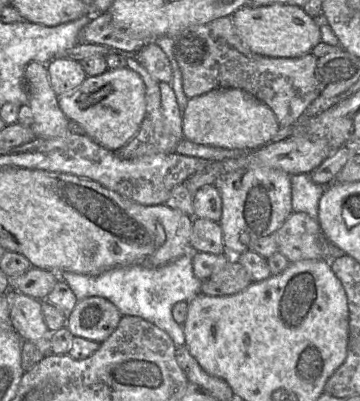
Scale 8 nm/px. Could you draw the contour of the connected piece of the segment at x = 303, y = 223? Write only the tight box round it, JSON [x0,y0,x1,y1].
[275,212,330,263]

